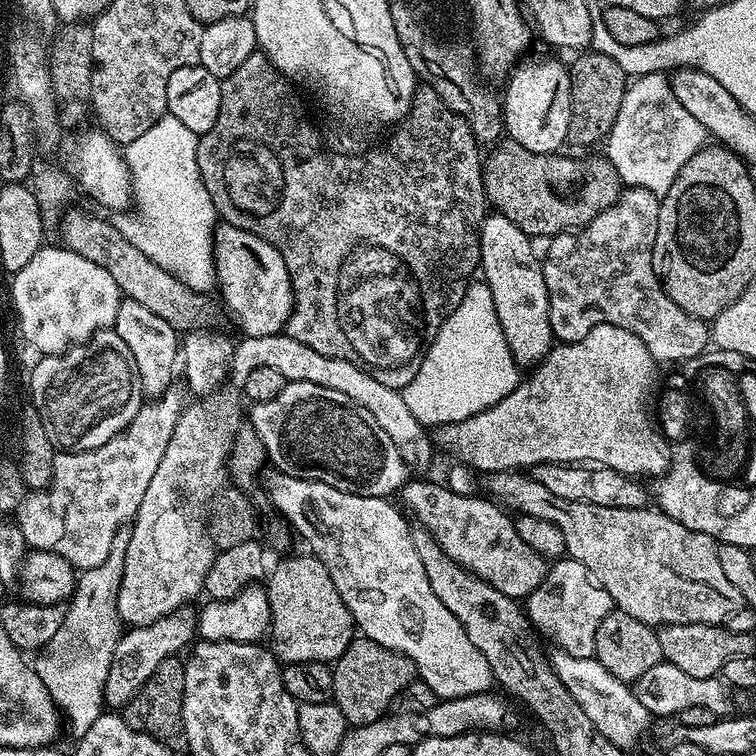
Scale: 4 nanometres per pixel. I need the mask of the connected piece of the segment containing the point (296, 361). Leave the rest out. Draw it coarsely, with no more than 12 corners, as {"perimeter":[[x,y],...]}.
{"perimeter":[[287,334],[244,336],[231,383],[270,366],[366,406],[413,473],[432,464],[431,435],[412,436],[403,391]]}

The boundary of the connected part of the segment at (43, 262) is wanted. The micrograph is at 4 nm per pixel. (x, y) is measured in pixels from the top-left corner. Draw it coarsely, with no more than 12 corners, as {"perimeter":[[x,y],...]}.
{"perimeter":[[42,246],[11,277],[16,316],[52,356],[111,329],[102,266]]}

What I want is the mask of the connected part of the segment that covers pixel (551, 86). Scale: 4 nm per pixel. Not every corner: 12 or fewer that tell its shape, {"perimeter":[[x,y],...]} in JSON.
{"perimeter":[[527,60],[502,91],[504,131],[560,152],[572,113],[569,65]]}

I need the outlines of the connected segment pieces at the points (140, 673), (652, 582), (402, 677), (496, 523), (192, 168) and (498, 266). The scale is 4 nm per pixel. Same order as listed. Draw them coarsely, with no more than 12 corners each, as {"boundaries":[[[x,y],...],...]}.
{"boundaries":[[[184,605],[127,629],[111,659],[105,705],[123,709],[196,636]],[[494,472],[505,509],[556,524],[638,622],[745,607],[717,541],[659,507],[558,498]],[[367,638],[331,665],[332,700],[352,726],[395,705],[418,676]],[[402,489],[415,523],[494,590],[528,597],[549,561],[480,494]],[[165,114],[122,155],[118,227],[192,291],[217,287],[197,133]],[[510,218],[480,223],[480,267],[513,358],[554,347],[541,257]]]}

